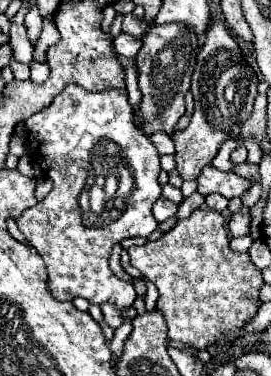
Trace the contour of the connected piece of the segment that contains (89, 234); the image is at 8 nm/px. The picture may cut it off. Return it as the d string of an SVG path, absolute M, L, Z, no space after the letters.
M67 85L47 109L31 115L25 121L25 127L29 131L29 151L33 157L41 157L41 161L35 163L47 173L47 177L53 179L55 187L43 201L21 213L17 227L45 261L47 287L55 299L71 301L73 297L85 297L93 305L113 303L121 311L123 325L115 331L111 341L111 351L119 357L123 351L123 341L131 333L131 319L125 317L123 311L133 305L137 293L131 283L121 281L109 269L109 255L111 249L123 239L149 237L157 229L159 223L153 217L151 207L161 195L161 185L157 179L161 171L161 155L153 141L133 123L127 89L89 93L79 85Z

